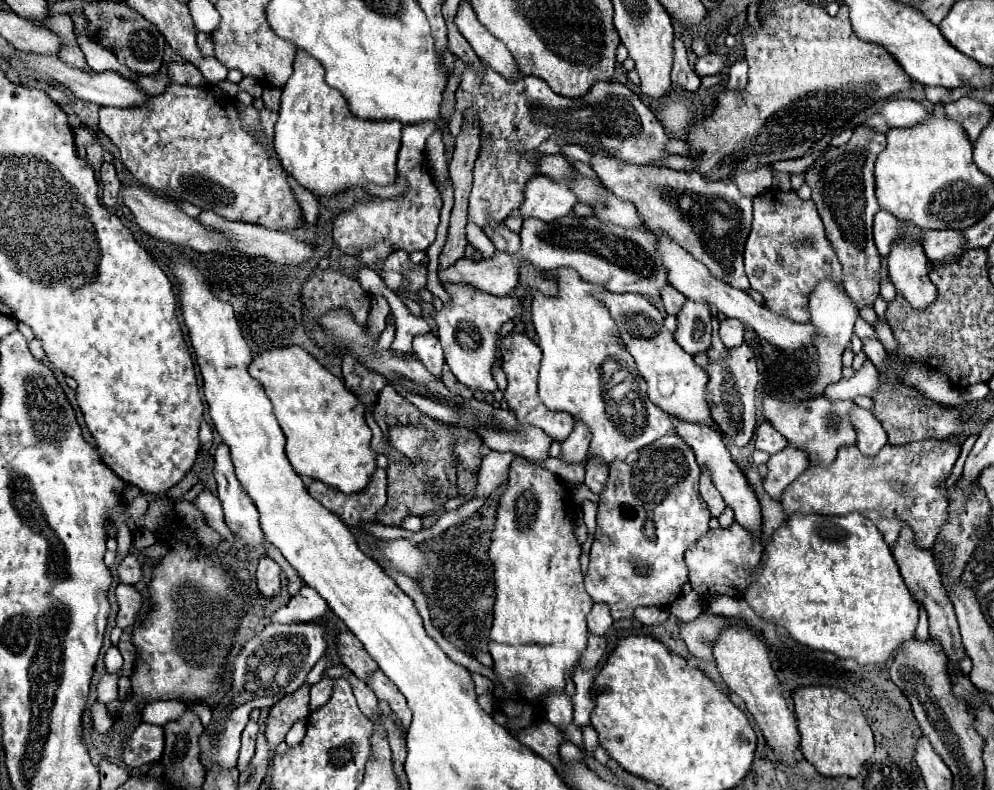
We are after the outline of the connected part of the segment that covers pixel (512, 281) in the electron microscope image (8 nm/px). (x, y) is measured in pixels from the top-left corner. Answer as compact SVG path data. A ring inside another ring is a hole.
M504 252L480 262L460 258L446 270L438 270L438 280L442 286L466 282L494 296L510 296L518 284L518 260Z

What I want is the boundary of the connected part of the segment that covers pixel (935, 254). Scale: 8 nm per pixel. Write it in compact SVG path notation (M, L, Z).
M936 230L936 232L924 232L924 252L926 258L932 262L944 260L946 256L954 256L964 246L962 232L956 230Z

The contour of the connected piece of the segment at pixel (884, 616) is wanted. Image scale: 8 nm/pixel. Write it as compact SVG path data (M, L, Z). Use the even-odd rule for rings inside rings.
M818 514L790 516L764 550L762 566L750 576L744 600L766 620L786 628L800 644L832 652L838 658L854 658L858 666L884 664L906 640L914 638L918 624L918 602L908 594L898 566L878 528L860 514L826 518Z

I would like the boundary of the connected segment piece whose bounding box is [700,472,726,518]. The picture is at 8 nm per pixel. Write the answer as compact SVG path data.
M702 472L702 476L700 476L700 494L702 494L704 502L708 504L710 514L712 514L714 518L718 518L718 516L724 512L726 504L724 504L724 500L722 500L722 496L718 494L718 490L712 486L712 480L710 480L710 476L708 476L706 472Z

